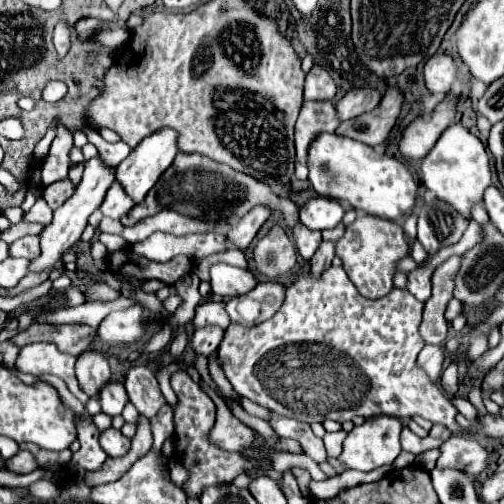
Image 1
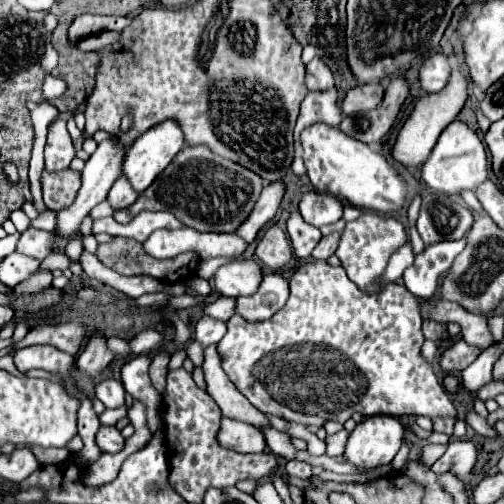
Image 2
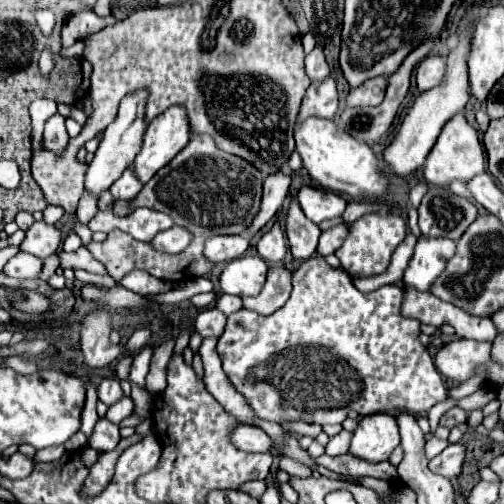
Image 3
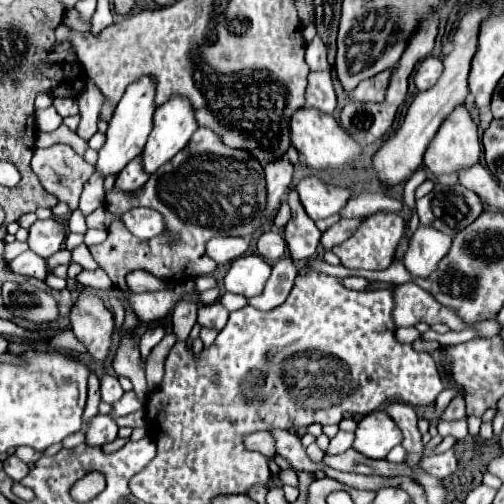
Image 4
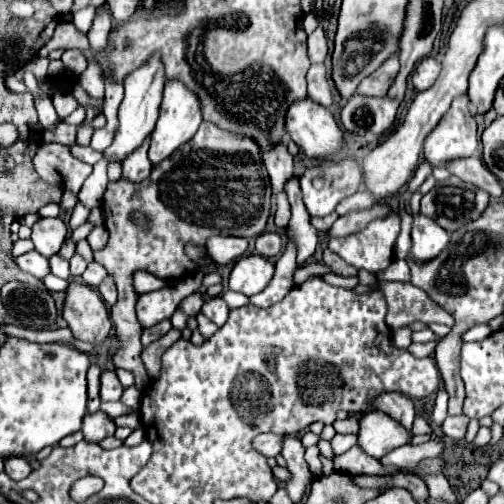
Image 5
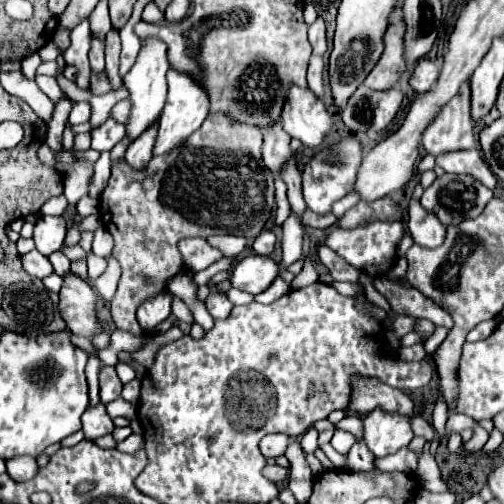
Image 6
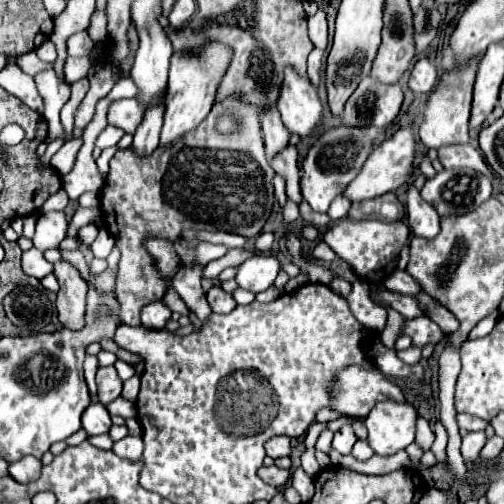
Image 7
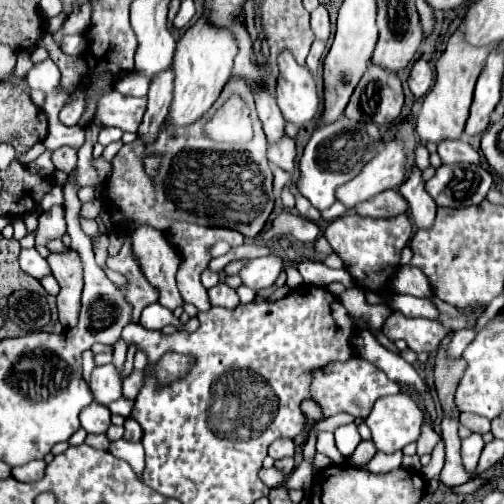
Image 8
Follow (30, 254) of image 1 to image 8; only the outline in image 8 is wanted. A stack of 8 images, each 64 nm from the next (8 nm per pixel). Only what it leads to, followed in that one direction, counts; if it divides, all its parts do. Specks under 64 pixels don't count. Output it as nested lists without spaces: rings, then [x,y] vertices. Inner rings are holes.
[[[54,206],[48,212],[42,212],[38,218],[38,232],[36,232],[36,244],[46,246],[50,240],[62,238],[66,234],[66,220],[64,220],[64,208]]]

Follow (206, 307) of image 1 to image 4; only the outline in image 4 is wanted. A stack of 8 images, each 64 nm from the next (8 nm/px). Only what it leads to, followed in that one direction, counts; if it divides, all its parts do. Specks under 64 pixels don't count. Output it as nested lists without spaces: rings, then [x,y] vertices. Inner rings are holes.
[[[226,292],[226,294],[220,298],[220,304],[222,304],[228,312],[234,312],[234,310],[244,308],[248,302],[246,302],[244,296],[238,296],[238,294],[230,294],[230,292]]]

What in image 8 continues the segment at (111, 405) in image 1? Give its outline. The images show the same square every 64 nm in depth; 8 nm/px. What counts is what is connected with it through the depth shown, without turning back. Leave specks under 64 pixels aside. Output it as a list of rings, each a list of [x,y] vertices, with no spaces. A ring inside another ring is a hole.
[[[114,364],[94,368],[90,388],[92,388],[94,400],[104,404],[104,406],[118,400],[122,396],[122,378],[118,376]]]

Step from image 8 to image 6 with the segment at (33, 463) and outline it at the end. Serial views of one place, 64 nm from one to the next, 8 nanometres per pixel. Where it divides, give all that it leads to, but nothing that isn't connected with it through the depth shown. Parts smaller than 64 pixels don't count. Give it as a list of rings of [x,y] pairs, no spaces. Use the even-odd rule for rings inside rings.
[[[18,456],[18,458],[10,458],[6,460],[6,472],[12,480],[16,482],[24,482],[24,480],[30,480],[32,476],[36,476],[38,472],[38,466],[36,466],[36,460],[32,456]]]

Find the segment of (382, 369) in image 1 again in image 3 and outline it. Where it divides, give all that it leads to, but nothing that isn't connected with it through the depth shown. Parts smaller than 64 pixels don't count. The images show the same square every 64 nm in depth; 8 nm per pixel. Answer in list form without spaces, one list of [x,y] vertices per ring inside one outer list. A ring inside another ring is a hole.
[[[314,256],[314,258],[306,260],[306,262],[302,262],[300,268],[294,272],[294,276],[292,276],[292,294],[290,294],[288,302],[280,310],[276,310],[270,316],[258,316],[258,314],[248,312],[244,308],[230,314],[226,330],[220,336],[216,350],[218,350],[220,358],[222,358],[222,368],[228,374],[230,382],[236,386],[236,390],[246,400],[250,400],[250,406],[254,408],[256,416],[272,420],[272,422],[300,422],[302,420],[302,422],[320,424],[320,426],[324,426],[324,424],[342,424],[350,410],[356,410],[360,416],[370,416],[370,414],[378,414],[378,412],[392,414],[392,416],[396,416],[398,412],[428,414],[434,404],[444,402],[448,398],[448,392],[446,392],[446,386],[444,386],[444,380],[442,380],[440,372],[436,372],[432,356],[420,344],[420,338],[418,338],[420,336],[420,322],[416,318],[408,318],[408,316],[402,314],[402,302],[404,302],[404,290],[400,286],[390,284],[390,286],[382,286],[382,288],[378,288],[374,292],[362,294],[354,286],[352,278],[344,270],[332,268],[332,266],[326,264],[324,258]]]

